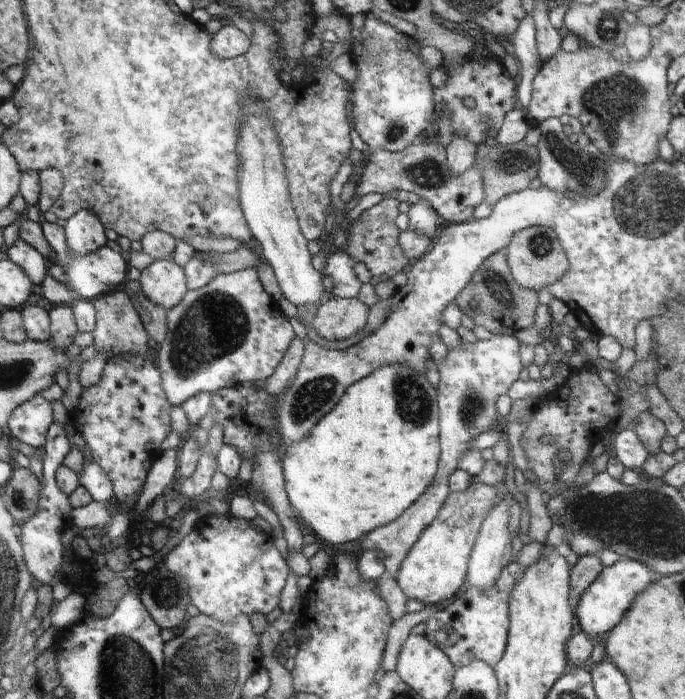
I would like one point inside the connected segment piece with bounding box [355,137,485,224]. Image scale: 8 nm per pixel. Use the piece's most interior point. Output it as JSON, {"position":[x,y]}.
{"position":[421,169]}

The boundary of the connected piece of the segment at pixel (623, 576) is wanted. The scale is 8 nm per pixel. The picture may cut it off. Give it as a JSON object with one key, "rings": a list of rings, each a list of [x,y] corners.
{"rings":[[[619,559],[612,566],[604,567],[598,578],[586,588],[578,600],[577,615],[579,630],[588,634],[608,634],[630,611],[638,594],[642,594],[657,576],[652,570],[636,560]]]}

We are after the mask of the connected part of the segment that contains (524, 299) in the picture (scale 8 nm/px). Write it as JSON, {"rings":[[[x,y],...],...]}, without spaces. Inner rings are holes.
{"rings":[[[502,248],[482,263],[468,286],[457,296],[455,302],[462,310],[462,314],[473,317],[474,311],[482,312],[497,319],[503,326],[511,327],[515,332],[523,328],[530,328],[534,324],[534,310],[538,308],[538,294],[534,290],[522,288],[514,280],[506,260],[506,250]],[[472,300],[476,301],[478,305],[474,309],[470,304]]]}

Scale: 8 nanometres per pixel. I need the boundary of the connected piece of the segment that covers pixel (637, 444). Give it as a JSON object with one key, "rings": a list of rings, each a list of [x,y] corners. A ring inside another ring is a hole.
{"rings":[[[626,427],[623,431],[615,432],[614,449],[616,460],[622,462],[624,468],[630,470],[641,470],[646,462],[649,452],[648,448],[638,438],[633,427]]]}

